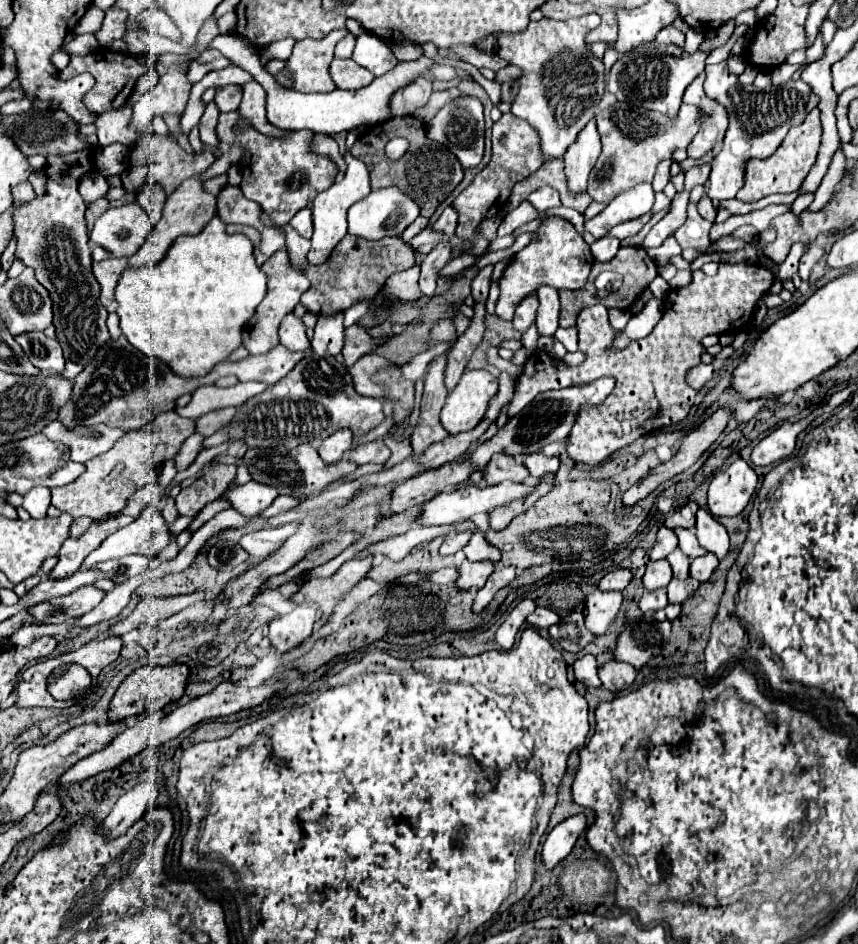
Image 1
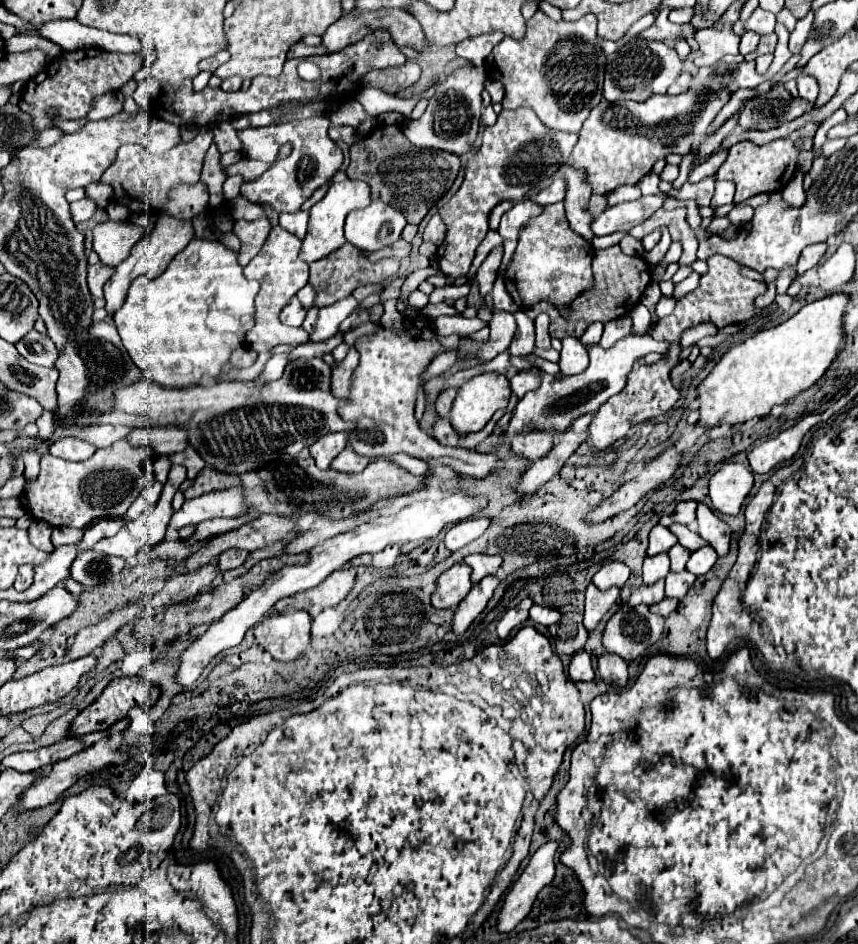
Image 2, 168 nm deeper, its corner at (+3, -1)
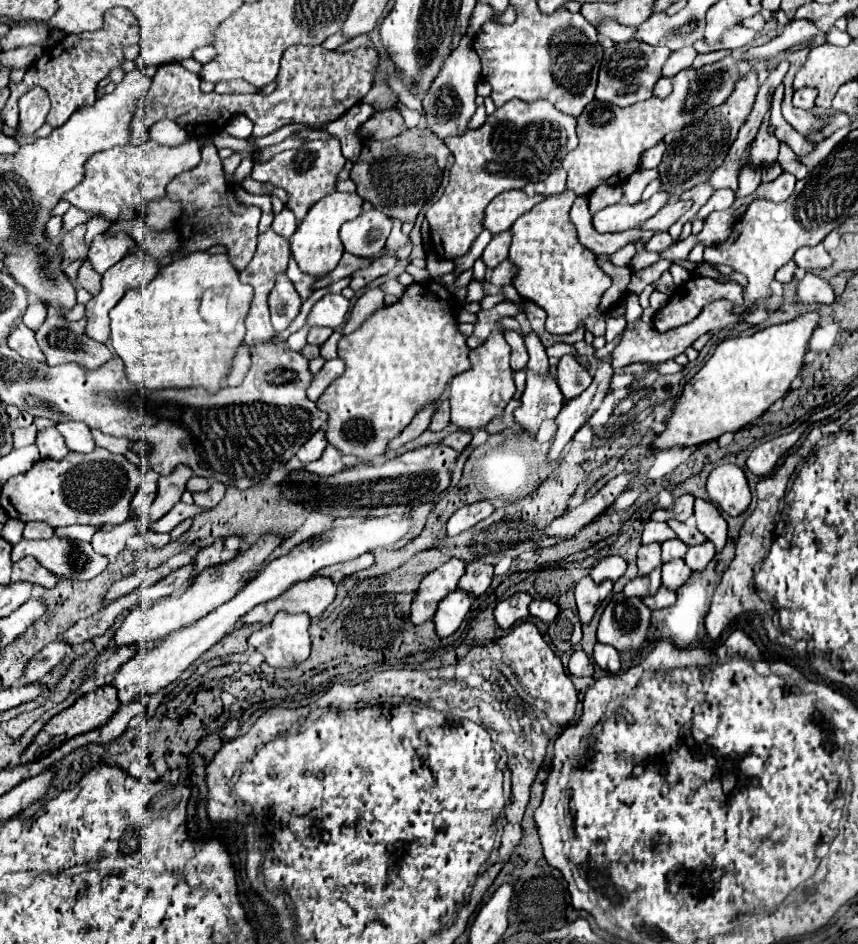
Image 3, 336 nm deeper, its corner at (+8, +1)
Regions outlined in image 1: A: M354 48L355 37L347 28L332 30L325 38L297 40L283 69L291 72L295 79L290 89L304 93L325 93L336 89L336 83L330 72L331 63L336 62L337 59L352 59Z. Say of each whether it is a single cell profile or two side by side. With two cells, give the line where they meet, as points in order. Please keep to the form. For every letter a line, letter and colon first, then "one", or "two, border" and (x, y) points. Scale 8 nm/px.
A: two, border (348, 33), (334, 47), (334, 57), (336, 59)

